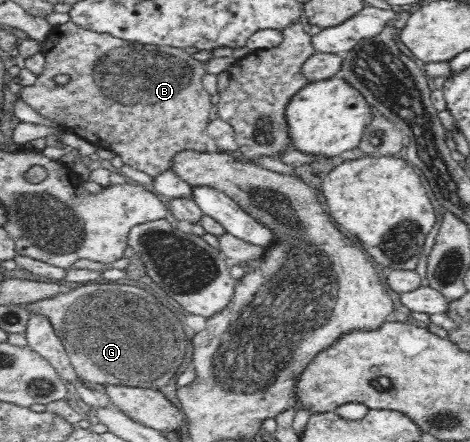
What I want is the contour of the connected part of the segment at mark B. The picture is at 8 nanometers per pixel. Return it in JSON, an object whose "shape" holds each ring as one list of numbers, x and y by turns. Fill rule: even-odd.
{"shape":[[69,21,60,25,54,25,47,38,42,41,42,52,45,56,45,66,37,75,35,84,22,86,18,93,20,98,42,117,49,118,59,125,64,126,67,131,73,132,82,139,86,139,97,148,114,151,114,154,118,154,119,158,122,158,124,164,129,164,133,168,149,174,151,177,161,174,167,168,172,168,174,165,174,156,180,152,205,152,207,142,211,139,206,133,206,126,208,125,207,116,209,116,209,111,212,107,212,95,203,87,202,78,206,74,203,62,193,59,183,49,173,48,171,46,141,45,139,42,124,41,123,39,115,38,112,34,87,30]]}

